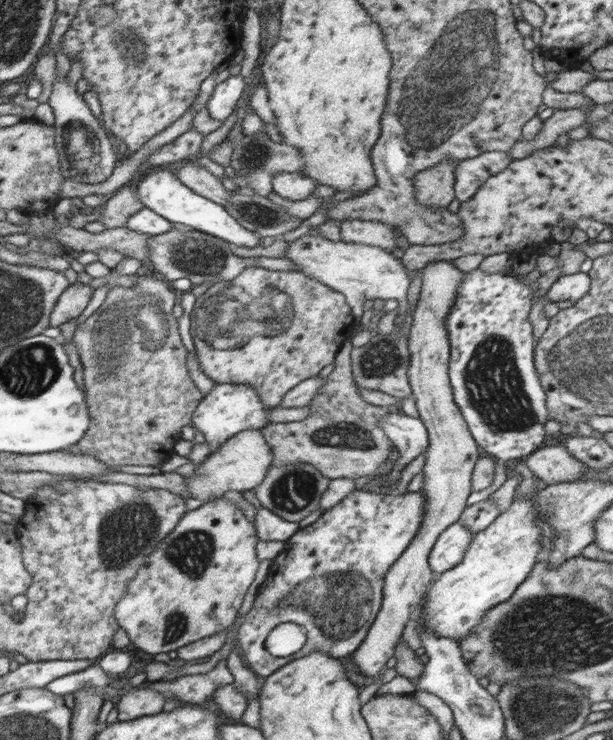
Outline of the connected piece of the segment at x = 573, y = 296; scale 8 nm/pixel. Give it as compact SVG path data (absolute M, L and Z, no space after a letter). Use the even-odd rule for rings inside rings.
M579 271L555 279L544 294L544 298L549 302L568 301L572 304L583 297L589 288L591 288L591 279L587 273Z

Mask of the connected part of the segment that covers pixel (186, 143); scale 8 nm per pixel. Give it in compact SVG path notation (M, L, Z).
M190 129L173 142L153 151L146 160L153 165L192 160L200 155L203 138L205 138L205 135L201 134L201 132Z

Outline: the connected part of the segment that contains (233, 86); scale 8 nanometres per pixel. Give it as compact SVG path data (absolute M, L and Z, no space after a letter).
M246 72L227 78L215 87L212 98L208 101L207 111L211 118L225 120L233 114L237 100L246 89Z

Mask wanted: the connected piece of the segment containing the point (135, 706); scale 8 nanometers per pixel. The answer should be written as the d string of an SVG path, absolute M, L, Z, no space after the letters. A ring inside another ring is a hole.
M138 686L132 689L126 689L120 693L118 700L118 720L127 722L129 720L137 720L143 716L151 714L159 714L164 712L166 702L164 694L159 694L149 688L141 688Z

